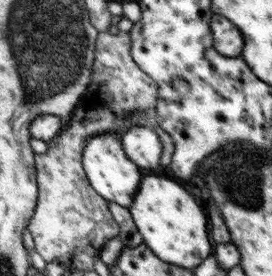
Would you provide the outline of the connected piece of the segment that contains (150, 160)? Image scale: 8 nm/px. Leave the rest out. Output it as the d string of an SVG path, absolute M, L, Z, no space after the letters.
M148 124L133 126L124 132L121 143L126 156L143 169L157 167L163 149L157 133Z

